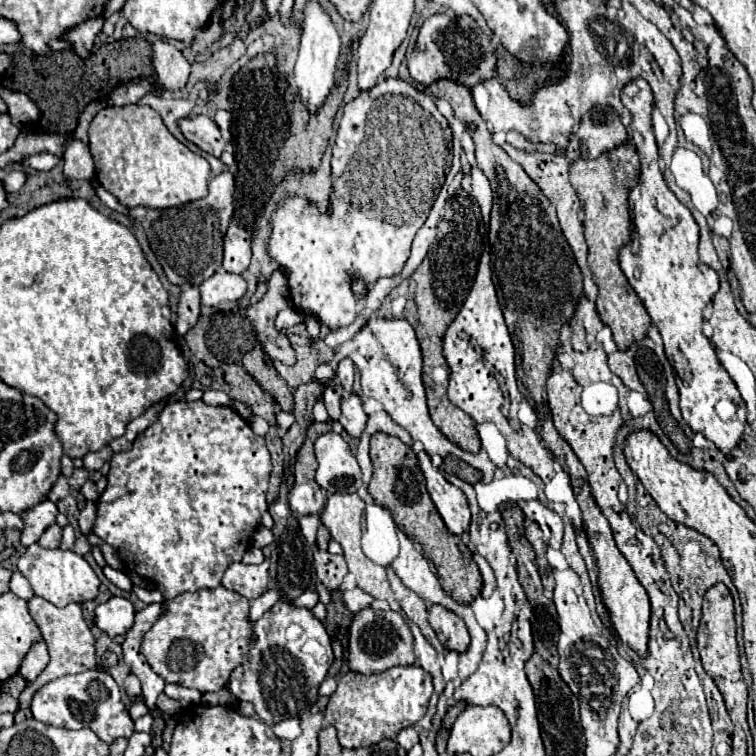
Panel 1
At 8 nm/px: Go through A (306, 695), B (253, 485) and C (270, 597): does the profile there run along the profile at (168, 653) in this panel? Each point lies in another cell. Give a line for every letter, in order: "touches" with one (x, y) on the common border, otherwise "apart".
A: touches (247, 654)
B: touches (194, 591)
C: touches (248, 613)

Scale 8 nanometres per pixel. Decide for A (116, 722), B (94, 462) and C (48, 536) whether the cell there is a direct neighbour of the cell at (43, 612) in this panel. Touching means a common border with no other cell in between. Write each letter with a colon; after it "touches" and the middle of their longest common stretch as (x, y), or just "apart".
A: touches (59, 677)
B: apart
C: apart

